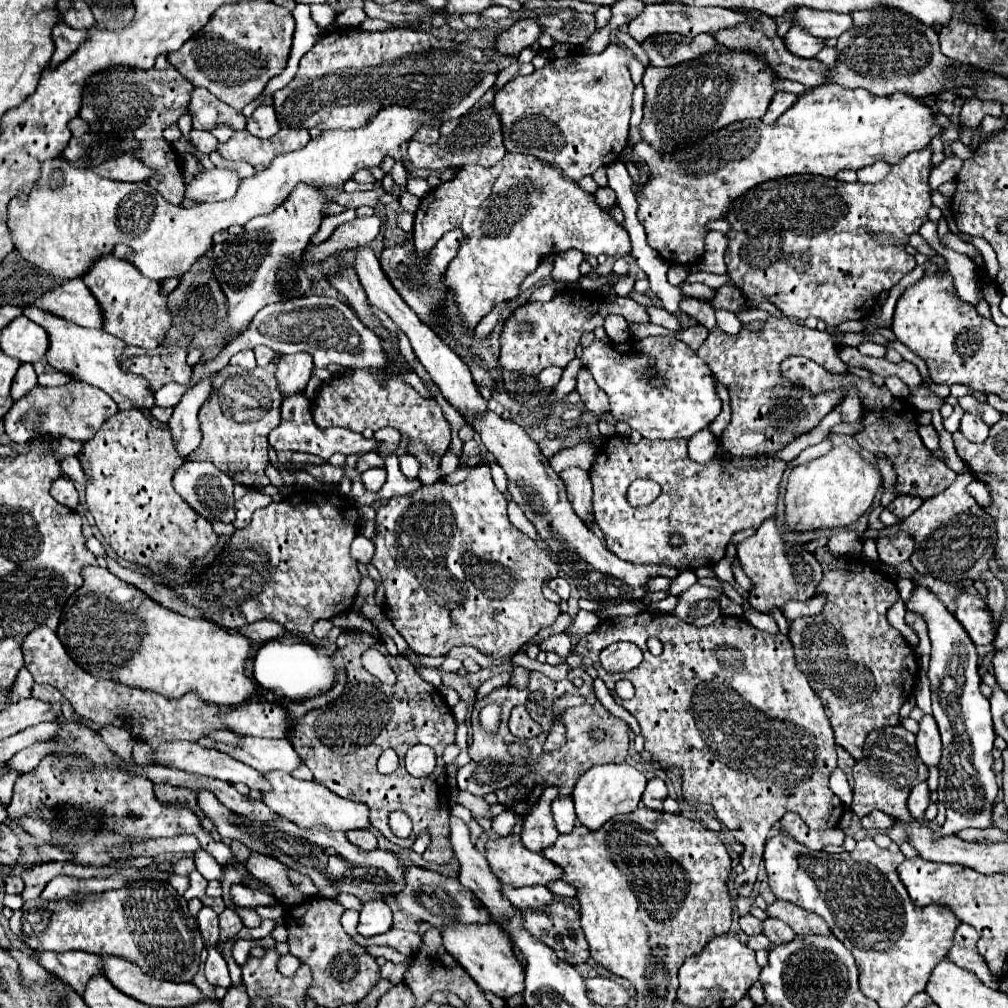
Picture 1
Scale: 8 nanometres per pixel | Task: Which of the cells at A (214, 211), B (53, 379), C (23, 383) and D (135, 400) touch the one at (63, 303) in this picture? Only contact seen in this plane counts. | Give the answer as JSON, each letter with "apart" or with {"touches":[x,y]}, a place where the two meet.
{"A":{"touches":[71,279]},"B":"apart","C":"apart","D":{"touches":[62,318]}}

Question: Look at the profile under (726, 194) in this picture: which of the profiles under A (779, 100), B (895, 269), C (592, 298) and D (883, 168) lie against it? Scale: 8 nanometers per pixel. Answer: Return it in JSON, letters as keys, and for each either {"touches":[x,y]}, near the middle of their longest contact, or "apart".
{"A":{"touches":[781,115]},"B":{"touches":[774,178]},"C":"apart","D":{"touches":[874,163]}}

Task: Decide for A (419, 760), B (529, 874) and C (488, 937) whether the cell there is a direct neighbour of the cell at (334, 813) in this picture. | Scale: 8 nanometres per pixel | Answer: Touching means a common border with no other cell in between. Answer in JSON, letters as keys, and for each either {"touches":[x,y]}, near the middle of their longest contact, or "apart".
{"A":"apart","B":"apart","C":"apart"}

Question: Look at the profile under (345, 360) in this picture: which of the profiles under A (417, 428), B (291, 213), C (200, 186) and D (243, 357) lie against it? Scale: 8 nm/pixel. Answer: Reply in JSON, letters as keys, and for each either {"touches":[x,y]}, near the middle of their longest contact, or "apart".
{"A":{"touches":[370,367]},"B":{"touches":[272,303]},"C":"apart","D":{"touches":[239,351]}}

